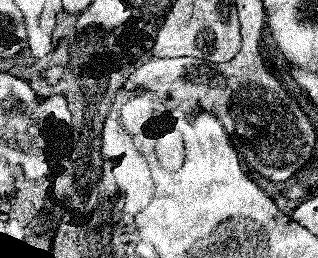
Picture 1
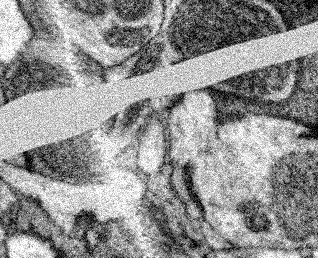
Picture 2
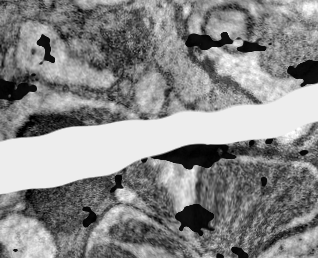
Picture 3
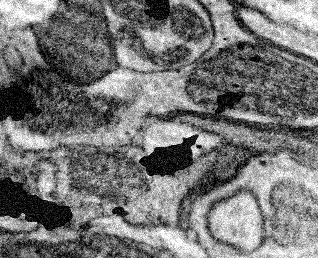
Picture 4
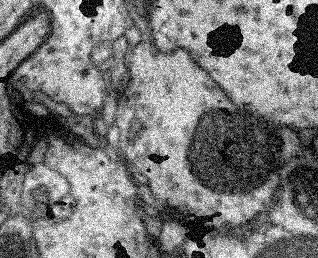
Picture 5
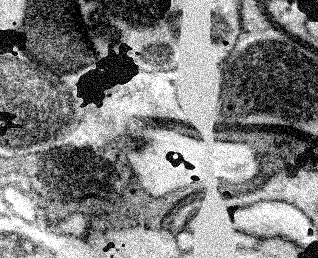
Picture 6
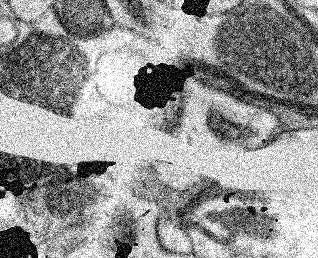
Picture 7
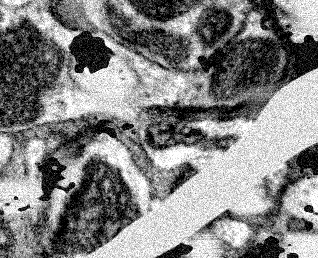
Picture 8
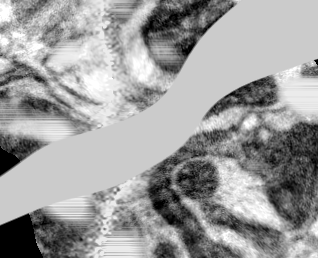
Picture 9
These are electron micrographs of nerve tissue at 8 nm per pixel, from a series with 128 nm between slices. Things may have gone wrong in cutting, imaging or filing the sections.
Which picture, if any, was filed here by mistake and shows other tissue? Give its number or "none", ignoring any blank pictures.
5

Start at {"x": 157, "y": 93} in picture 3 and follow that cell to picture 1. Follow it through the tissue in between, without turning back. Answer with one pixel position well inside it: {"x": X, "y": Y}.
{"x": 136, "y": 115}

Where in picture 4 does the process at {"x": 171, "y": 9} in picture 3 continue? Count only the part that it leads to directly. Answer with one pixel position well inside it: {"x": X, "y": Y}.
{"x": 163, "y": 201}

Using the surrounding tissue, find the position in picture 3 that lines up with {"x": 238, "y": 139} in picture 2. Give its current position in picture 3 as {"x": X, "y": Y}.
{"x": 228, "y": 87}

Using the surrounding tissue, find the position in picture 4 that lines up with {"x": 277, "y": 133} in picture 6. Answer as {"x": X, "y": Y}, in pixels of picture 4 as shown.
{"x": 266, "y": 128}

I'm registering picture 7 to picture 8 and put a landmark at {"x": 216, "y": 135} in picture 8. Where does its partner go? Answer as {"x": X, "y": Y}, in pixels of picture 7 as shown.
{"x": 238, "y": 117}

